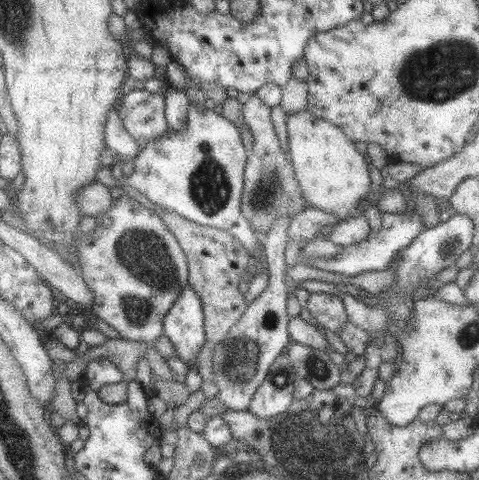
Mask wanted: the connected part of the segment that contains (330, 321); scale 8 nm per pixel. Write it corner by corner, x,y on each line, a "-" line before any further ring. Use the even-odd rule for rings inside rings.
310,293
305,306
321,328
342,336
349,321
342,298
332,293

